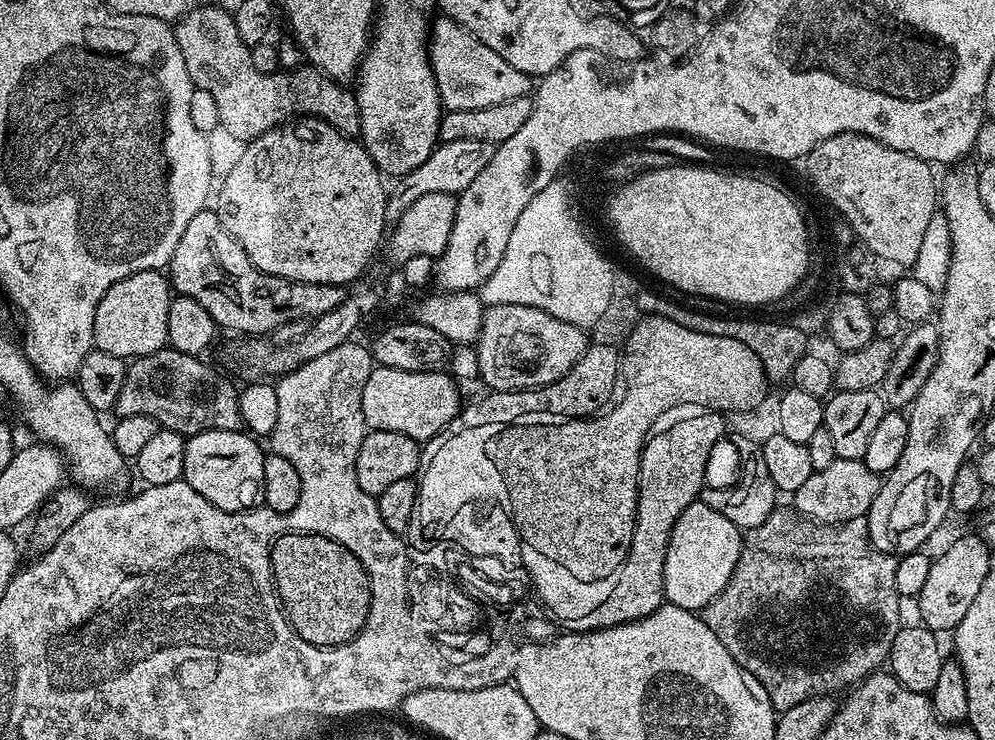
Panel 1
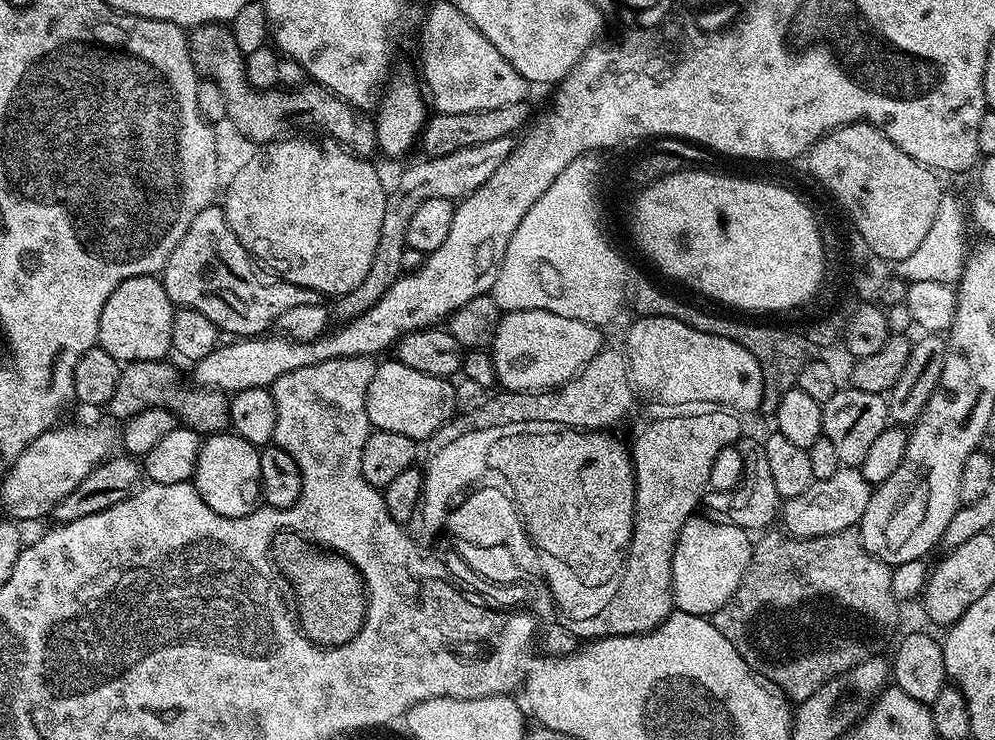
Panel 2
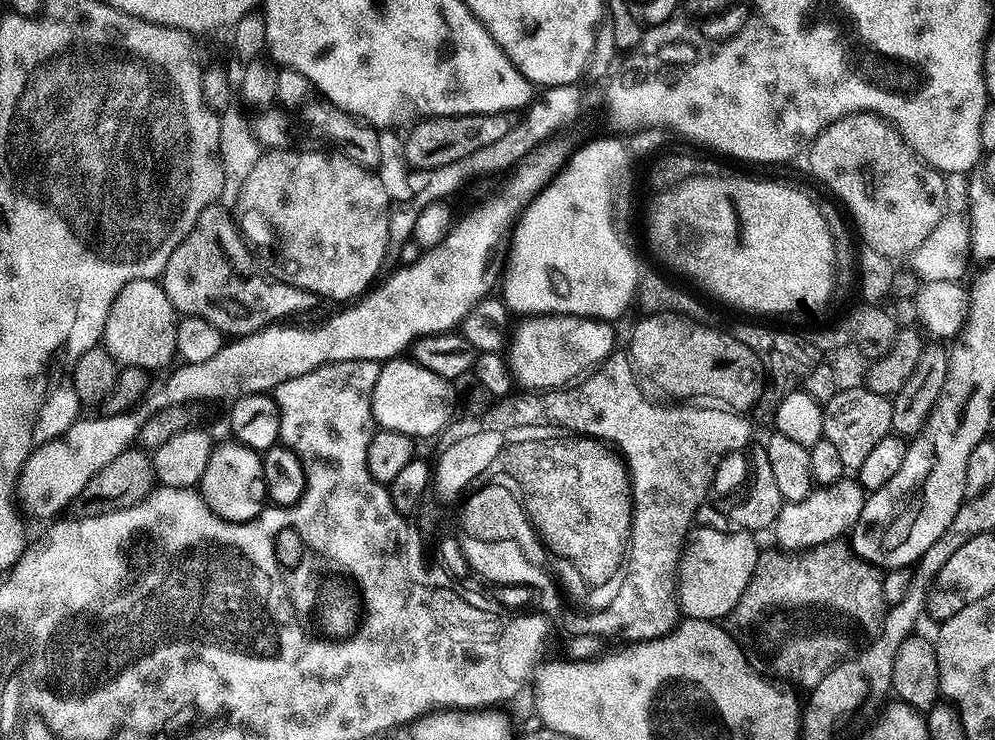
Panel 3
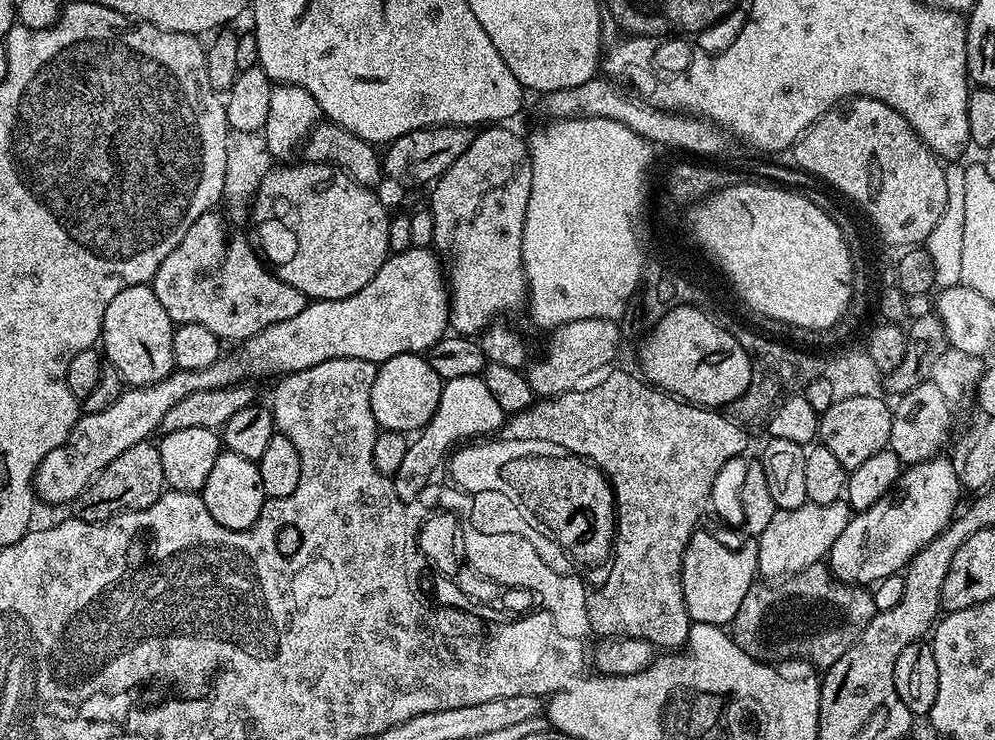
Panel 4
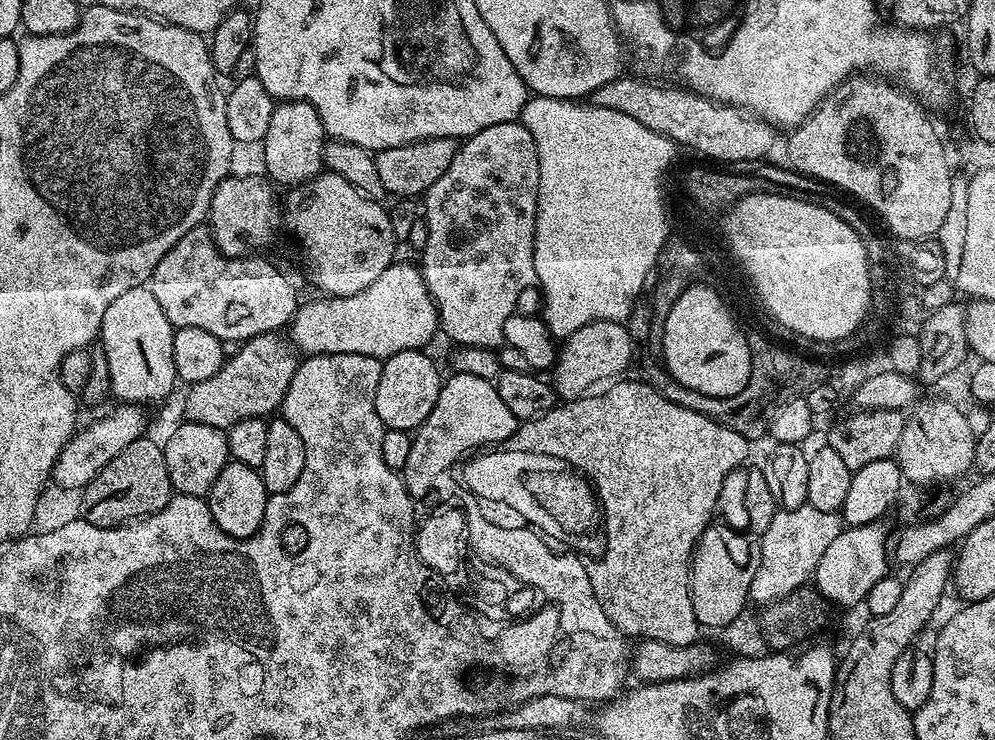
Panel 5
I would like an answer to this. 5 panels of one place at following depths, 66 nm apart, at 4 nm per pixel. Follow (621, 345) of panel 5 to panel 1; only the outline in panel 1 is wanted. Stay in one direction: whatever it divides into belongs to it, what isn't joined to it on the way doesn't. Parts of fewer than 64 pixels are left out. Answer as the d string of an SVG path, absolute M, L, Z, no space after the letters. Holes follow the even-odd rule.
M489 304L484 309L482 330L476 339L475 347L480 367L479 379L485 380L494 392L516 392L520 388L543 388L562 378L572 369L574 362L586 354L590 346L590 336L562 318L554 318L534 306L514 306L513 304Z

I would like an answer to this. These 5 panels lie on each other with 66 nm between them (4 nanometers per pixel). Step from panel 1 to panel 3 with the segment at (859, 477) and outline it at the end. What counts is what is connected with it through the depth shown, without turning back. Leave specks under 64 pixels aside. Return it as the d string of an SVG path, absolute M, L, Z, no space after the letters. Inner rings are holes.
M845 478L817 487L802 502L784 503L778 518L773 522L770 535L776 539L775 547L788 554L799 554L809 548L817 548L841 539L858 522L866 499L865 489L855 479Z

